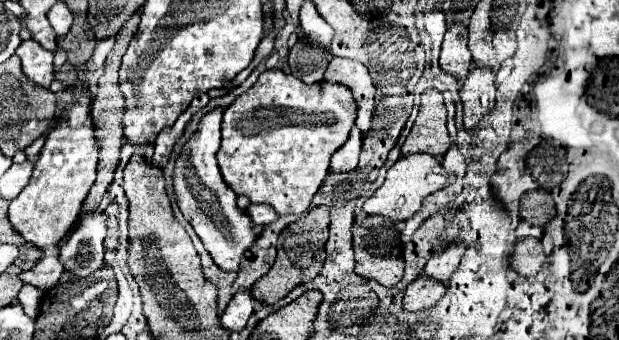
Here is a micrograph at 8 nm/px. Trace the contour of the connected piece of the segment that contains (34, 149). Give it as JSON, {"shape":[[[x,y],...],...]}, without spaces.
{"shape":[[[46,132],[44,135],[42,135],[40,138],[35,140],[28,148],[24,150],[26,154],[26,158],[28,160],[33,160],[36,156],[36,160],[38,159],[38,156],[40,154],[40,151],[46,141],[48,132]]]}

